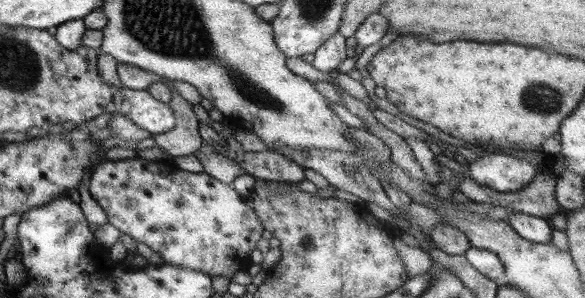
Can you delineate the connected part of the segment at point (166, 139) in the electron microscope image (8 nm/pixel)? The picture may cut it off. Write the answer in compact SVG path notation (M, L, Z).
M165 77L163 82L170 87L172 92L168 106L174 112L176 126L168 132L153 135L155 146L166 150L172 158L196 154L204 144L204 140L199 133L200 122L194 113L192 104L178 93L173 81Z

